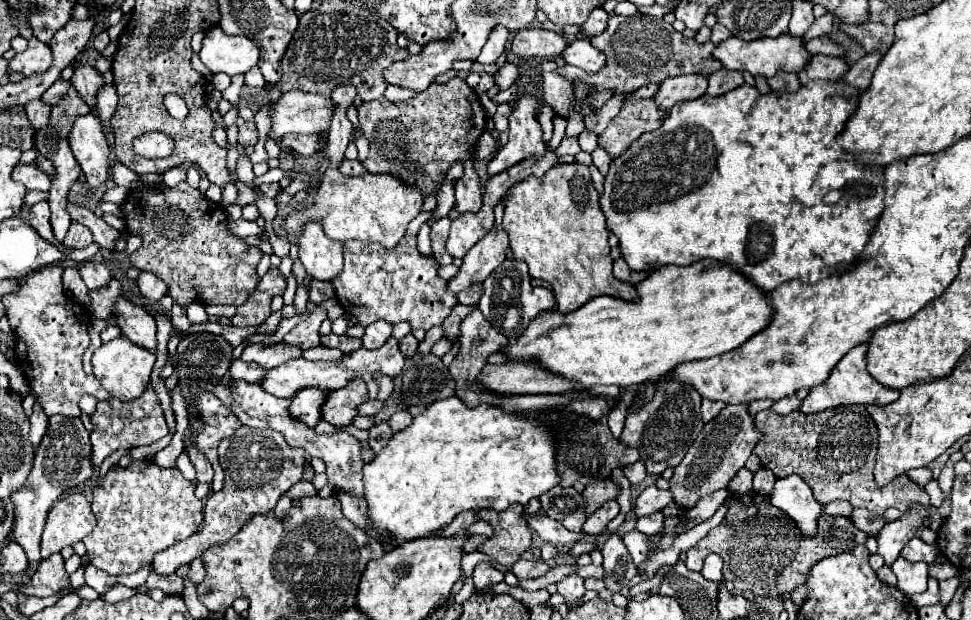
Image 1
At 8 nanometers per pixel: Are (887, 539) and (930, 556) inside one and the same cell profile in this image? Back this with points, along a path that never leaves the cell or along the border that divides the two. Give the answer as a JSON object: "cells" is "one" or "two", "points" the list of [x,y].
{"cells":"two","points":[[901,555],[902,548],[907,544],[907,541],[915,537],[920,537],[928,544],[936,545]]}

